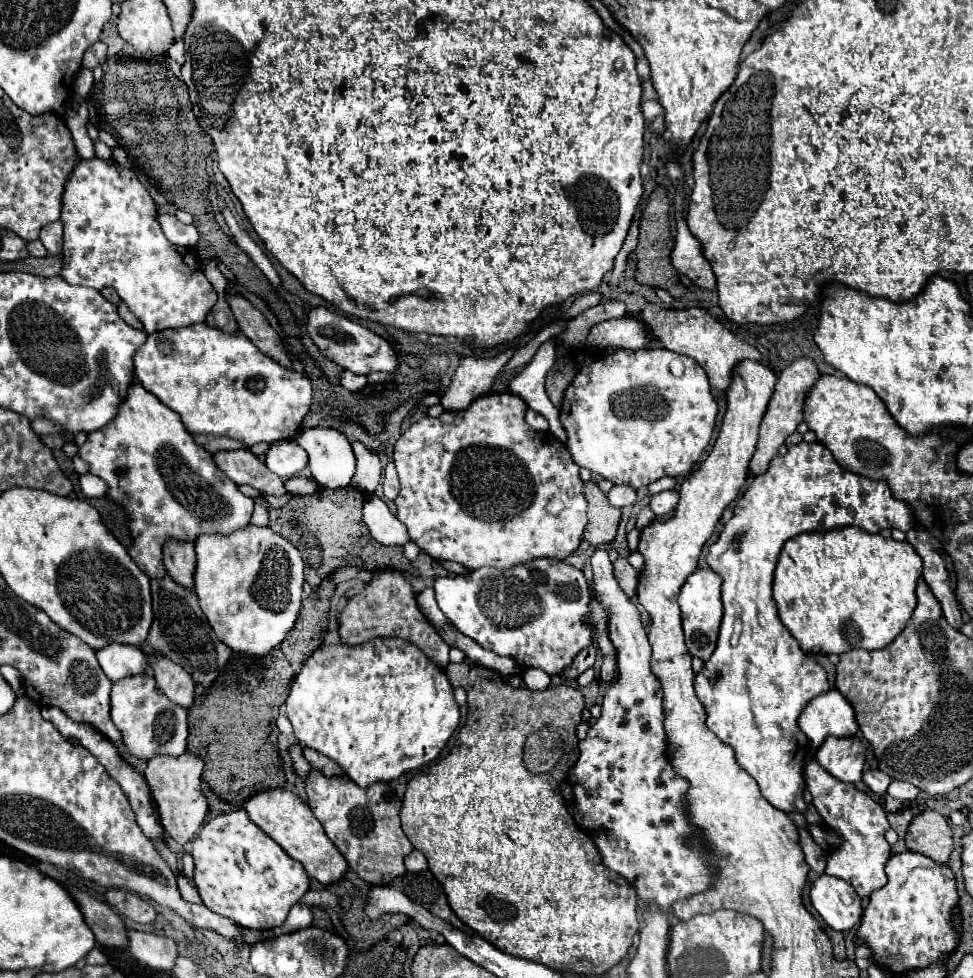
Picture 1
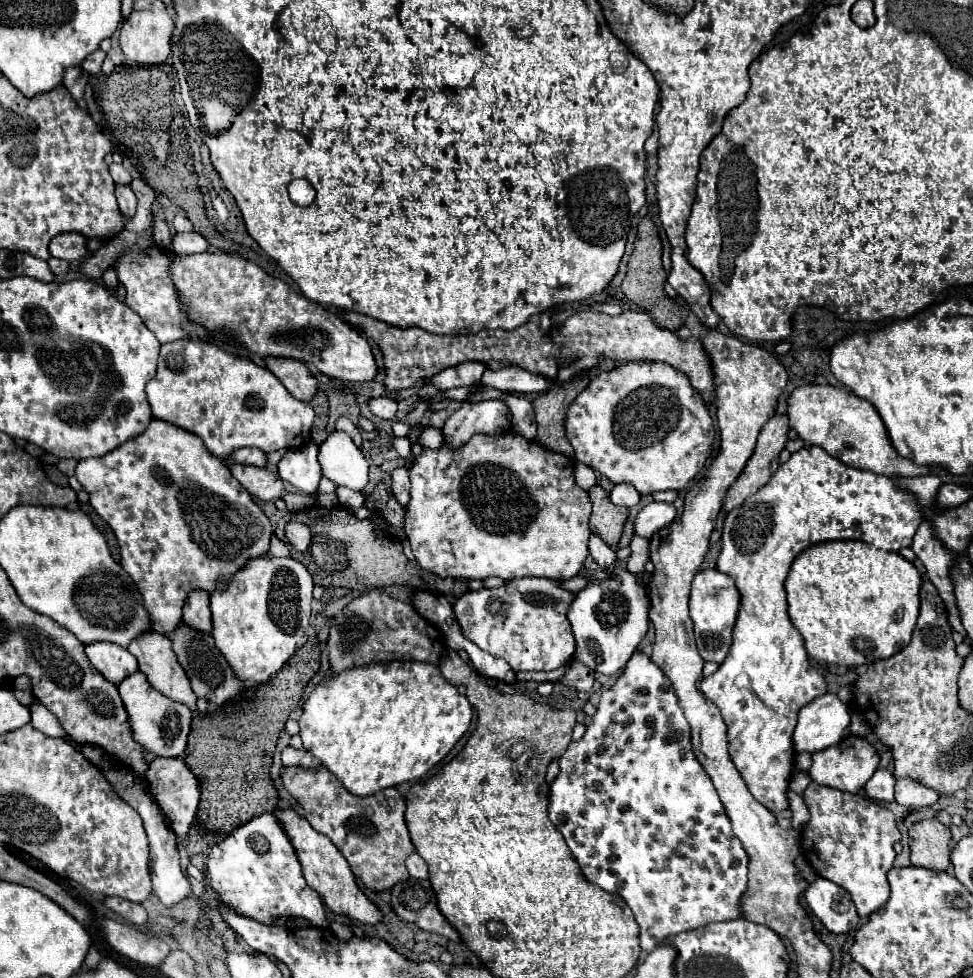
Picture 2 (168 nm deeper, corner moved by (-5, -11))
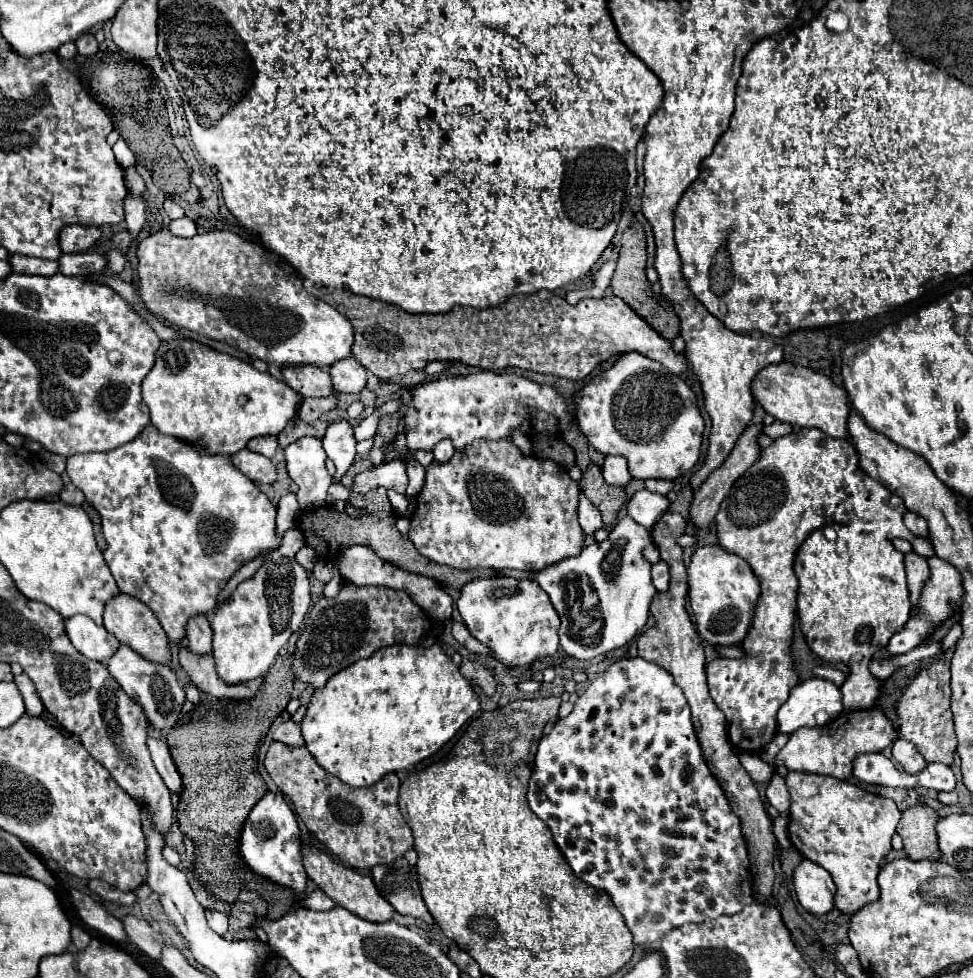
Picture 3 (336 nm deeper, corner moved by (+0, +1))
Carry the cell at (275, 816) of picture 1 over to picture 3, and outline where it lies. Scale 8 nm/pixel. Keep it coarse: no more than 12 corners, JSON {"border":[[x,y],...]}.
{"border":[[302,849],[308,877],[342,909],[386,923],[394,907],[370,877]]}

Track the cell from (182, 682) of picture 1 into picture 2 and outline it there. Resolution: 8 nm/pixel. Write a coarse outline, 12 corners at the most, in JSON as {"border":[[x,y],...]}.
{"border":[[141,635],[129,651],[153,689],[196,710],[185,671],[165,635]]}

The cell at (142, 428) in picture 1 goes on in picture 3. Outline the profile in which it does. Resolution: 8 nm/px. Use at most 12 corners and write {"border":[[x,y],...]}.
{"border":[[148,425],[74,455],[104,561],[170,643],[276,507],[224,455]]}

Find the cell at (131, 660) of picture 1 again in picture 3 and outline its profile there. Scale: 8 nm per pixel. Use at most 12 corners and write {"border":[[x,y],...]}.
{"border":[[86,615],[64,619],[72,645],[94,661],[106,661],[120,645]]}

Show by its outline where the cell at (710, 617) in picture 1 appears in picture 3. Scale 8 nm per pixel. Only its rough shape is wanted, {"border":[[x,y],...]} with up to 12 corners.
{"border":[[704,545],[688,599],[710,645],[742,645],[760,581],[736,553]]}

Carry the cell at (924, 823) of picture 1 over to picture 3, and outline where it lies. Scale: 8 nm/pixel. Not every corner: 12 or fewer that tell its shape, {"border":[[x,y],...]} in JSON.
{"border":[[926,805],[902,813],[898,835],[912,861],[942,857],[938,813]]}

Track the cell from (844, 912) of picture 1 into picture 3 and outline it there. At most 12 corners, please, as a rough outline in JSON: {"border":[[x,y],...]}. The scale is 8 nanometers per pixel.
{"border":[[802,859],[792,873],[798,901],[824,915],[834,909],[834,881]]}

